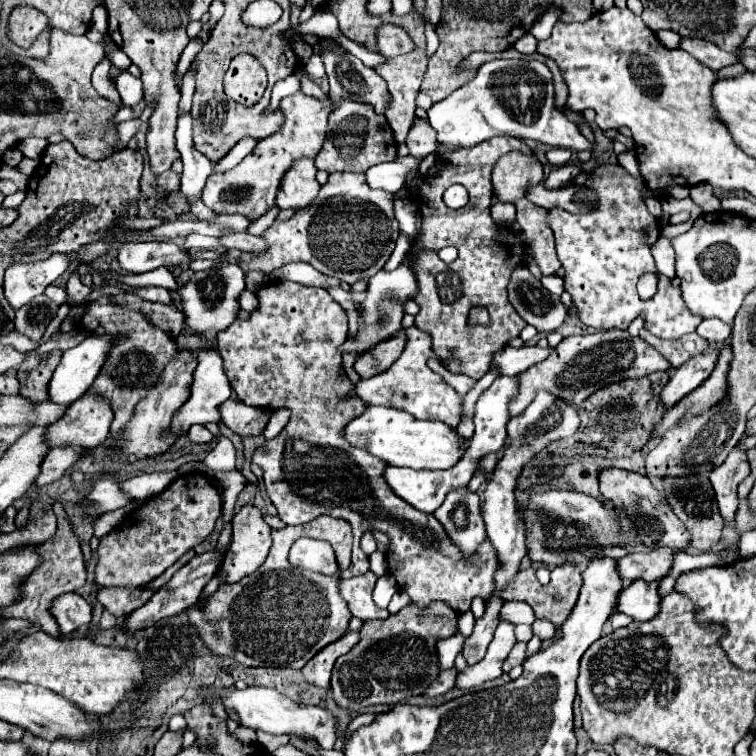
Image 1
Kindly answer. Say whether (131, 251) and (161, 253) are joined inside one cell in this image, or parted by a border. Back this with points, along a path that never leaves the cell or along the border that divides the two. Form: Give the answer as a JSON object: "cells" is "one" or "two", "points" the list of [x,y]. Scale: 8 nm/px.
{"cells":"one","points":[[157,251]]}

